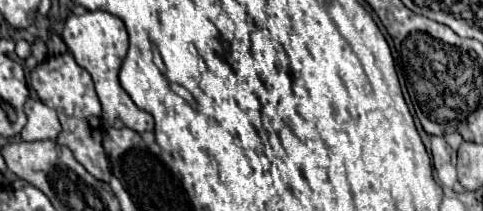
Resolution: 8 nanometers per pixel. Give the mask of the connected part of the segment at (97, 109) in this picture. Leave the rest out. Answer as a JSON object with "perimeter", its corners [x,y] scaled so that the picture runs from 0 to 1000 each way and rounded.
{"perimeter":[[[135,246],[126,265],[101,265],[85,303],[77,303],[64,332],[64,398],[85,464],[89,493],[110,512],[122,550],[122,578],[130,597],[126,635],[114,654],[118,682],[147,701],[155,758],[201,853],[226,863],[230,853],[230,806],[226,806],[226,758],[213,701],[213,616],[209,597],[209,493],[205,464],[193,427],[193,379],[180,332],[164,322],[147,246]]]}

